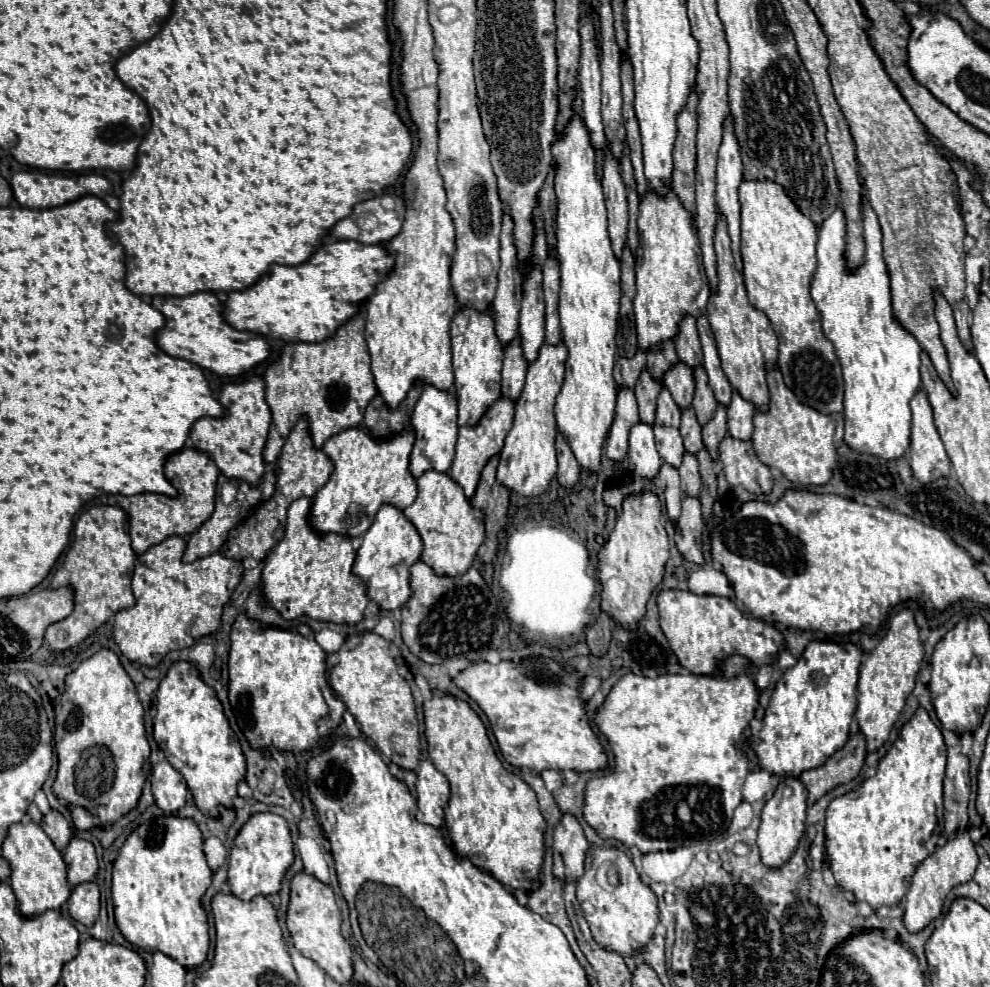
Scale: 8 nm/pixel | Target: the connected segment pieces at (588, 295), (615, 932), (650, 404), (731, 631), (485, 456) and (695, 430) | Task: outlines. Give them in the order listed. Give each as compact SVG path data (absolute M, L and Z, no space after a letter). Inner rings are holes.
M578 95L578 113L574 113L574 121L570 121L570 129L566 129L566 137L562 141L552 143L552 167L558 165L558 173L554 177L558 213L556 213L556 251L560 257L560 321L562 321L562 337L568 347L564 385L556 397L556 423L558 431L566 437L572 453L584 469L598 471L602 445L608 435L610 423L614 419L616 405L616 385L612 377L614 355L616 355L616 329L618 329L618 309L620 309L620 261L612 251L612 243L608 237L608 221L606 221L606 203L602 193L602 183L596 175L596 149L590 141L590 131L582 121L582 99Z
M590 847L586 855L586 873L578 879L576 885L576 899L584 911L584 917L592 929L592 937L596 943L604 949L616 951L622 957L634 955L638 949L642 949L654 935L654 929L658 925L658 899L654 891L642 883L632 859L616 849L616 847ZM600 865L614 865L620 877L618 887L612 887L610 891L602 889L596 881L596 871Z
M644 369L640 373L640 379L634 387L636 399L638 399L638 407L640 407L640 419L644 423L654 423L654 413L656 413L656 397L662 391L662 381L656 379L654 375L650 375L648 369Z
M666 589L658 593L660 627L668 639L670 649L676 653L680 665L690 673L706 675L714 673L716 663L726 655L740 653L750 661L750 667L758 667L762 661L774 663L778 651L784 645L784 637L778 629L746 615L732 599L716 595L696 595L690 591Z
M502 395L486 409L486 413L482 415L482 419L476 425L460 427L458 441L456 441L456 457L450 467L450 475L460 483L460 487L464 489L468 499L474 495L476 483L480 479L480 471L484 469L488 459L502 451L506 433L510 433L510 429L512 429L512 419L514 419L514 401L506 395Z
M686 407L682 411L682 425L680 425L680 433L684 437L684 447L690 453L698 453L704 443L702 443L702 425L698 425L696 413L692 407Z

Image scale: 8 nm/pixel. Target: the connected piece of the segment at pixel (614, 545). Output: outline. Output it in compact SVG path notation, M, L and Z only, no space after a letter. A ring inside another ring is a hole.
M640 491L630 493L622 503L622 513L618 515L618 521L608 537L608 543L604 545L604 553L598 553L598 579L602 583L602 609L610 613L622 627L632 629L646 613L646 601L650 593L656 589L656 585L662 581L664 575L664 563L668 559L668 535L662 525L662 507L664 503L660 497L652 491Z

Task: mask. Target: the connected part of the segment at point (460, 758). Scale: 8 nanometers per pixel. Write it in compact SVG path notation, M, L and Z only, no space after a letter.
M432 691L432 699L424 701L424 723L428 739L428 755L434 767L446 775L452 787L450 803L446 807L446 827L452 837L454 851L460 857L470 859L478 869L490 873L506 887L526 889L532 879L538 877L544 859L544 829L546 821L538 809L536 793L532 787L522 781L518 775L504 769L496 751L488 739L488 731L480 721L478 713L462 699L456 699L448 693Z

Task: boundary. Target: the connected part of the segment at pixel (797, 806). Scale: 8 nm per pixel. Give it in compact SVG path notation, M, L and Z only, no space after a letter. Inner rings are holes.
M784 777L780 779L772 799L766 801L762 809L762 823L758 829L758 839L756 845L762 855L762 863L766 867L780 867L784 865L790 855L794 853L804 829L806 829L806 797L808 789L798 777Z

